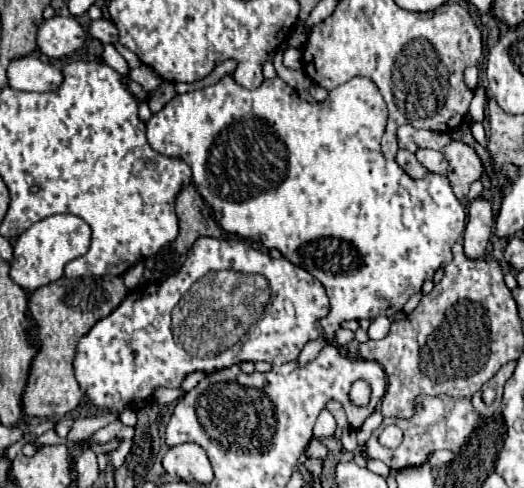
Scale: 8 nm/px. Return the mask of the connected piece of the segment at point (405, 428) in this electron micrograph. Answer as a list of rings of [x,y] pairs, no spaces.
[[[433,396],[433,398],[419,398],[419,402],[421,402],[421,408],[415,412],[413,418],[409,418],[409,420],[389,418],[383,424],[383,426],[395,424],[401,428],[403,442],[397,448],[387,448],[387,446],[379,444],[377,438],[379,438],[381,428],[377,432],[373,432],[371,440],[367,442],[367,454],[371,458],[383,460],[393,470],[401,470],[407,466],[421,466],[423,462],[427,462],[427,456],[433,450],[457,452],[463,444],[467,444],[473,430],[477,428],[477,414],[469,400],[459,400],[459,398],[449,398],[449,396]]]

